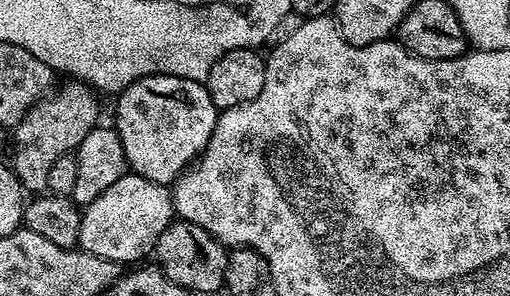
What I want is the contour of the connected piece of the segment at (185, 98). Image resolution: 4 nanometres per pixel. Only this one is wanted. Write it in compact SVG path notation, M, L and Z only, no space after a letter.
M151 74L129 84L117 101L113 128L121 136L130 173L165 187L207 149L220 116L204 83L168 74Z

